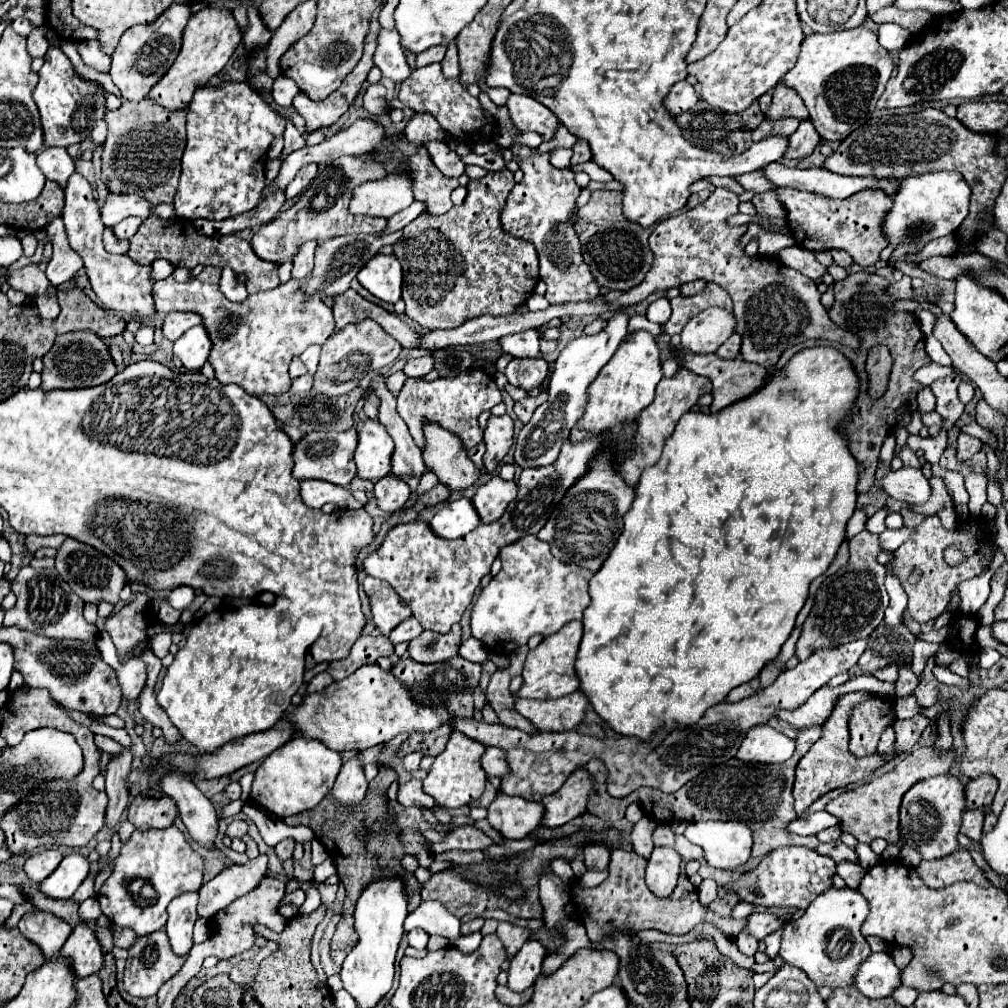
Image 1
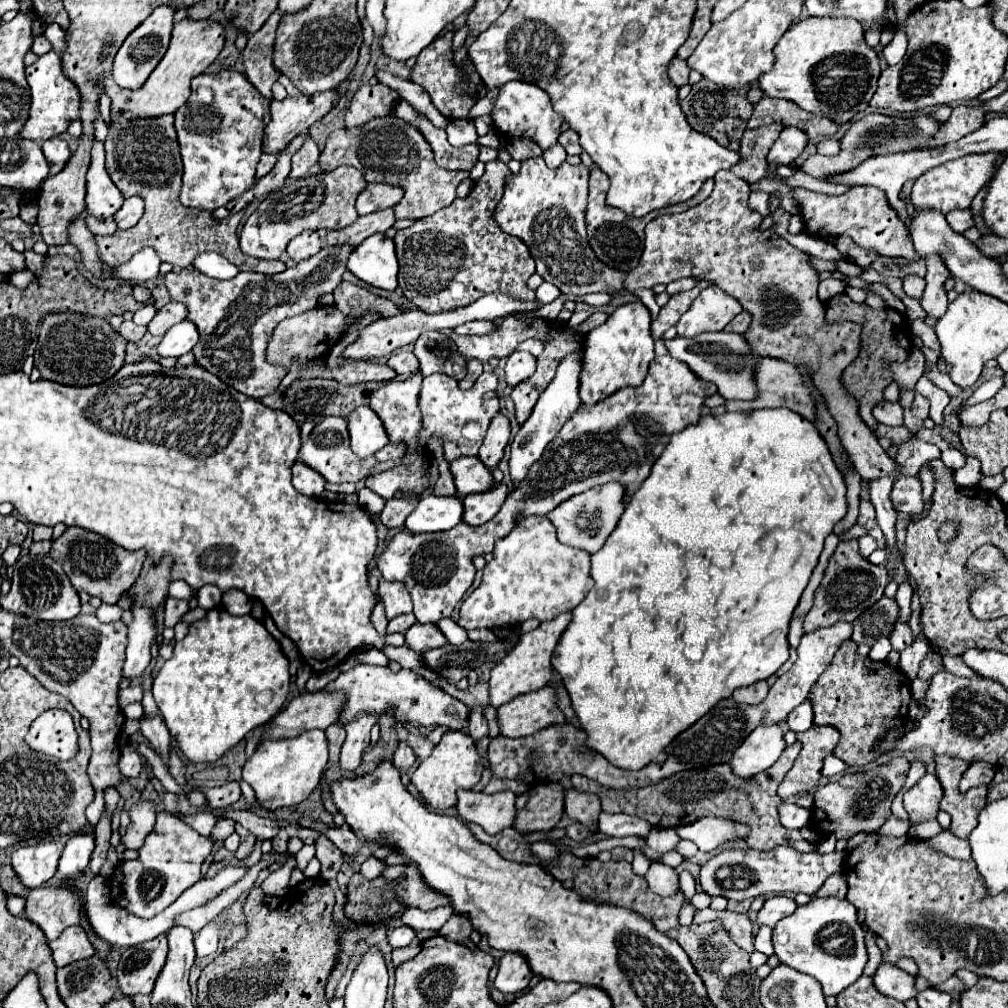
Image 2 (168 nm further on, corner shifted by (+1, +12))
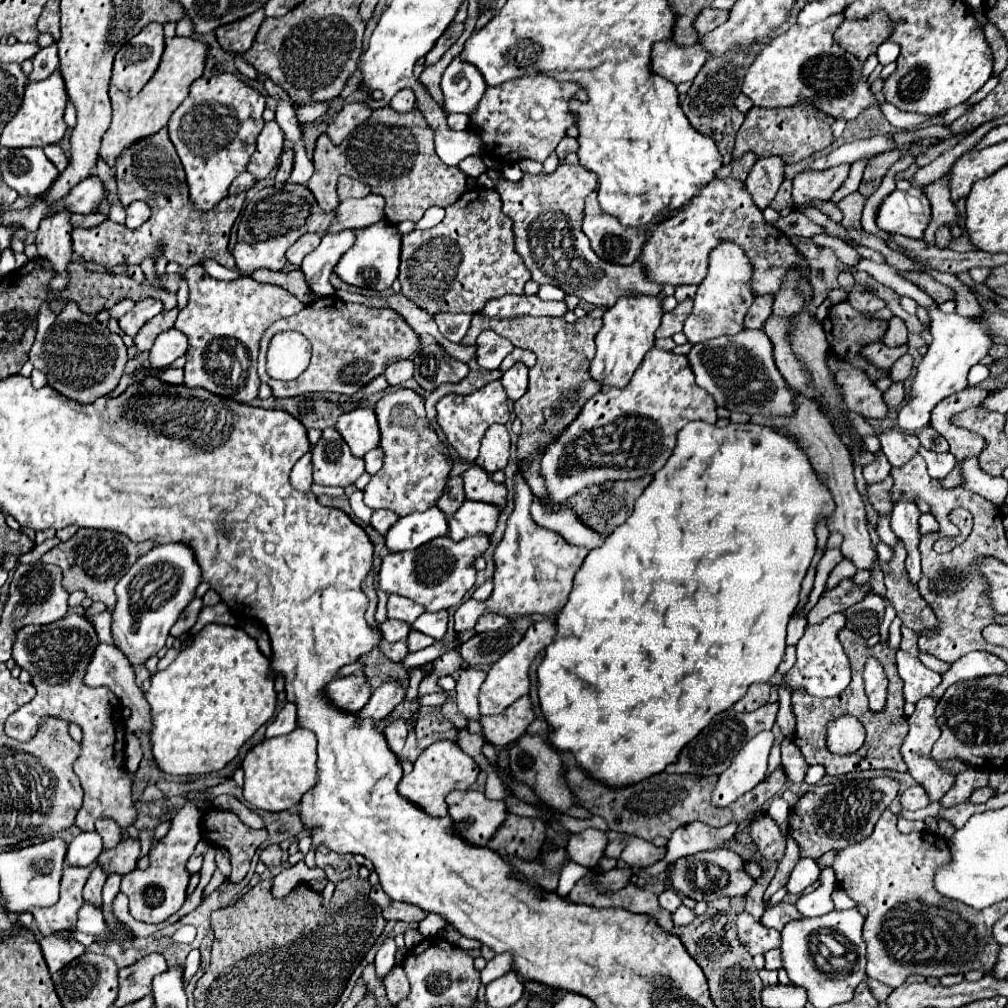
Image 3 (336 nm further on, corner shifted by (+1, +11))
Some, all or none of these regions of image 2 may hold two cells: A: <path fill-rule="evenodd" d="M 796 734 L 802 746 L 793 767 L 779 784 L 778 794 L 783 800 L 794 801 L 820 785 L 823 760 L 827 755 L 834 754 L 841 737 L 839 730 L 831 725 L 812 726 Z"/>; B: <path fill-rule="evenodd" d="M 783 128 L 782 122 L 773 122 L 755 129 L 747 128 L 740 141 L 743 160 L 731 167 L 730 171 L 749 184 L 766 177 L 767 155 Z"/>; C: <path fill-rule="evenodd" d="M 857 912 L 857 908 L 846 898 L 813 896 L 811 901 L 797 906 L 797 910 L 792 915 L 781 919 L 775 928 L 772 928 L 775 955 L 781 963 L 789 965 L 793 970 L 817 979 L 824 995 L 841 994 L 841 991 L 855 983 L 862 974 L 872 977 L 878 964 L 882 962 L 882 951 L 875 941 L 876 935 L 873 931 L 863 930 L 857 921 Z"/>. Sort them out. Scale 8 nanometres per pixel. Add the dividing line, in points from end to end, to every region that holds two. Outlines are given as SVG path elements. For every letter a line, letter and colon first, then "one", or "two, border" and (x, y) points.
A: one
B: one
C: two, border (866, 931), (865, 948), (867, 960), (863, 968), (864, 973)

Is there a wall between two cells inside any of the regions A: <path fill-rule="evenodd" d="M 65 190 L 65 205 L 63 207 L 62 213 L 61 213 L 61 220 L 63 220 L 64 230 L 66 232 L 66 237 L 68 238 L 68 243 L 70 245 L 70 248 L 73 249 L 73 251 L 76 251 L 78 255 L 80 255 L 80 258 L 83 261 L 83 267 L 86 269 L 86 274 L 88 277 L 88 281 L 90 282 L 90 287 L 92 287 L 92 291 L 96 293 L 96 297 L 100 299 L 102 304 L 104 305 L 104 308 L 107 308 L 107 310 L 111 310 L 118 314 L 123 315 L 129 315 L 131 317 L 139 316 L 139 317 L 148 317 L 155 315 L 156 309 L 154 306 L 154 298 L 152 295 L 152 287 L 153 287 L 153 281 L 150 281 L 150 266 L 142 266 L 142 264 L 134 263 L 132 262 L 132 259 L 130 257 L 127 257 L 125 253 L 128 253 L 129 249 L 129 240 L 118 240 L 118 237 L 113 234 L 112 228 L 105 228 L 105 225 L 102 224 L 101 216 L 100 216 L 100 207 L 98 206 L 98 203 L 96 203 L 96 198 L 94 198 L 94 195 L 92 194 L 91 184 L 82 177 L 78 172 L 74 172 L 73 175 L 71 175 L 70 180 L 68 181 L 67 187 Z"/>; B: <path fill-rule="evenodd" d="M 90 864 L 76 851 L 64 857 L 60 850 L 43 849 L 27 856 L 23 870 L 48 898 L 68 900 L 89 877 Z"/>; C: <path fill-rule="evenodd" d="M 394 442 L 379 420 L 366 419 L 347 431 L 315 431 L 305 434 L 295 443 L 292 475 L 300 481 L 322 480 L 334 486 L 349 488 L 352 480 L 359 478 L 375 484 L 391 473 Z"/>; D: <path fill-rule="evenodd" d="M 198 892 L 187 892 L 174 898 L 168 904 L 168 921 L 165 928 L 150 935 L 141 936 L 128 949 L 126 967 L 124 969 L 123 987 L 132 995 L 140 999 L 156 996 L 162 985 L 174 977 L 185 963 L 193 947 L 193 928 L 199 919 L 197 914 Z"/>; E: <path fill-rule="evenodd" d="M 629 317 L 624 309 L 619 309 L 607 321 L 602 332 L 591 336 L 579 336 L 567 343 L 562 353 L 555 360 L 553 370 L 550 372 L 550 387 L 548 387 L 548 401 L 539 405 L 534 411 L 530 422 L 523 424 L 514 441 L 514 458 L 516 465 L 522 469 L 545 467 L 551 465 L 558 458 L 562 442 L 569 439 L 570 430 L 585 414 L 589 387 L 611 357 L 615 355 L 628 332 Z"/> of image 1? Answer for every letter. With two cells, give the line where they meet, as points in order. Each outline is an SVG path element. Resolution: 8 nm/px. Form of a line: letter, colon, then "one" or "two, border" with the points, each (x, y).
A: two, border (105, 228), (101, 234), (103, 246), (111, 253), (124, 254)
B: two, border (63, 856), (54, 870), (37, 884)
C: two, border (356, 427), (357, 438), (353, 459), (357, 477)
D: two, border (164, 929), (171, 949), (178, 956), (186, 957)
E: one

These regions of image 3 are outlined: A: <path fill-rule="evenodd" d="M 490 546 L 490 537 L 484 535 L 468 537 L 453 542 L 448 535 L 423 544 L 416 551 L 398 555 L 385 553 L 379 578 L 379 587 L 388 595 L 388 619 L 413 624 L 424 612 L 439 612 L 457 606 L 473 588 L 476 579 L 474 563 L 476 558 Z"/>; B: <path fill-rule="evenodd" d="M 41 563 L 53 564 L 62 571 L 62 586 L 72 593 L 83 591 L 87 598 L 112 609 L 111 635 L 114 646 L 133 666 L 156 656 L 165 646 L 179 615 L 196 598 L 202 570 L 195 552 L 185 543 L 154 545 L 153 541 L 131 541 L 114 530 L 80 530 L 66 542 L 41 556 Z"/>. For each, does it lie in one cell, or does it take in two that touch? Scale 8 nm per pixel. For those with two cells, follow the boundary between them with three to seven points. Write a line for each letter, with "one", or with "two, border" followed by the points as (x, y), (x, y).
A: two, border (388, 595), (397, 593), (407, 597), (419, 603), (425, 611)
B: two, border (154, 545), (141, 555), (114, 585), (114, 607)

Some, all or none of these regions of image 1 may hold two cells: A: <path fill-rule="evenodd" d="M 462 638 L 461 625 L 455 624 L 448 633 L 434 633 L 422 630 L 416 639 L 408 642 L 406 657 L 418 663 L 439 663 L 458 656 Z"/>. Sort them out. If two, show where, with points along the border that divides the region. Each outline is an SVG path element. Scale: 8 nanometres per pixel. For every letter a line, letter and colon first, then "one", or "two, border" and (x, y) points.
A: one

